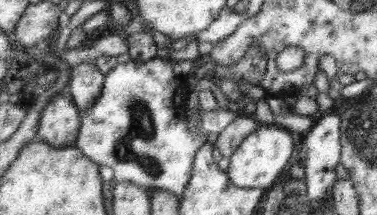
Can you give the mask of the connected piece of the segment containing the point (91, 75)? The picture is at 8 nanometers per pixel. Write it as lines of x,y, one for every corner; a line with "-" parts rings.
94,60
72,68
69,89
73,95
73,102
78,111
86,111
93,107
105,83
106,74
97,68

